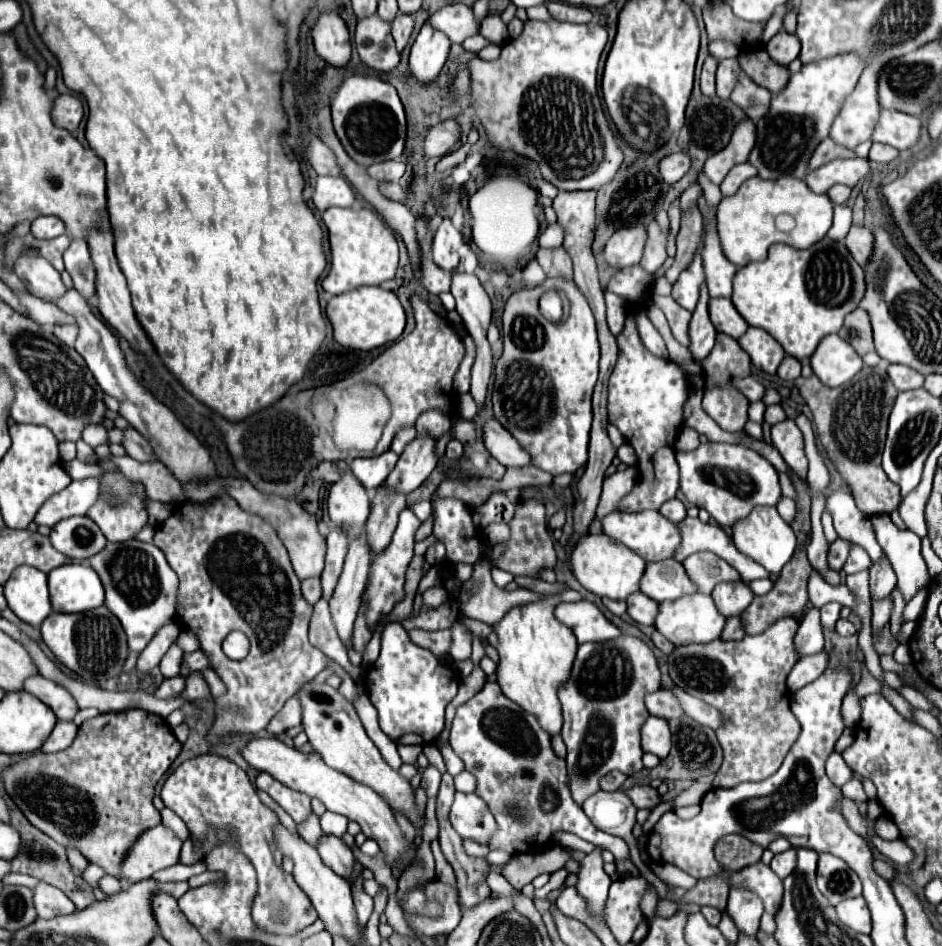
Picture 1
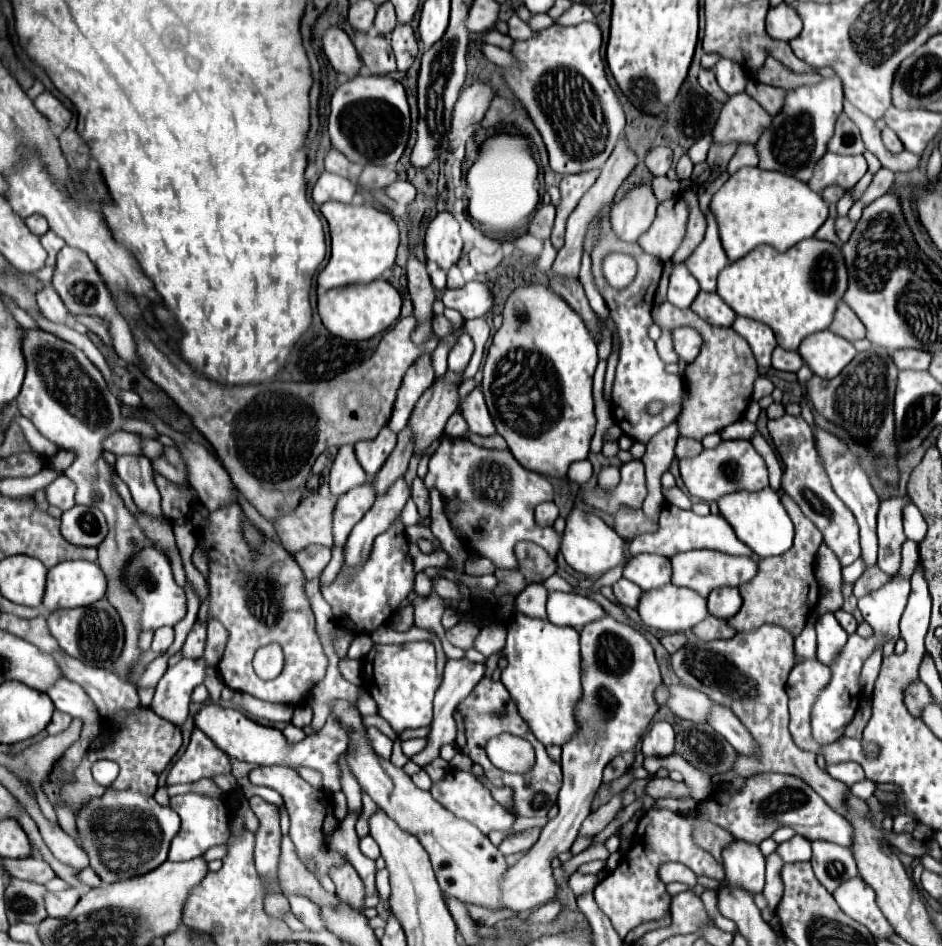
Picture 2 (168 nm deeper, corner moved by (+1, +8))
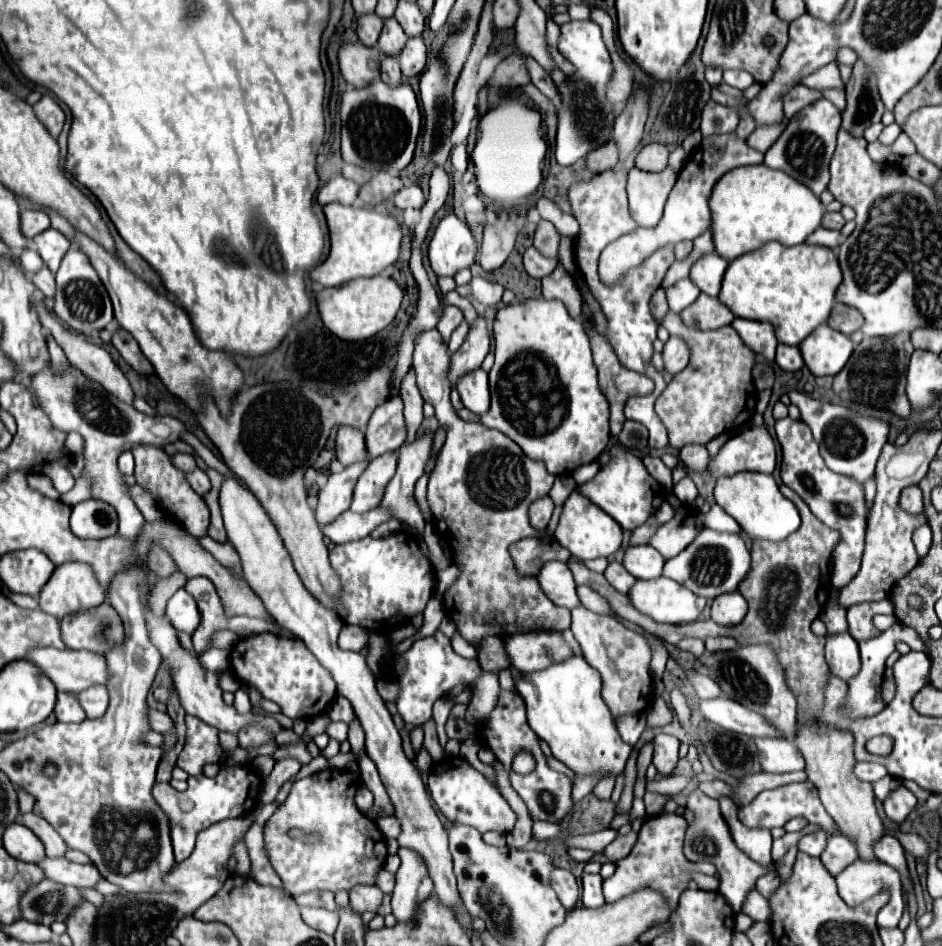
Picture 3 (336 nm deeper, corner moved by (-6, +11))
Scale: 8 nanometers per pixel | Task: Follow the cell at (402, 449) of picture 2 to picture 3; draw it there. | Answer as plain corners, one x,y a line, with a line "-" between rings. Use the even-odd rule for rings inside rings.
408,372
402,380
402,388
400,388
400,396
404,400
404,420
406,420
406,430
408,430
408,436
406,436
406,444
414,442
416,440
416,434
420,430
420,424
422,424
422,396
420,396
420,390
416,386
416,376
414,372

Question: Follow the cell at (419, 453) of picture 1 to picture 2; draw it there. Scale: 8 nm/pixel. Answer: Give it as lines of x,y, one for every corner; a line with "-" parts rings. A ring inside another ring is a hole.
447,371
443,377
437,377
433,385
417,401
411,415
415,451
425,453
433,445
433,441
441,437
441,431
445,429
449,415
453,415
459,407
461,379
463,373
449,375

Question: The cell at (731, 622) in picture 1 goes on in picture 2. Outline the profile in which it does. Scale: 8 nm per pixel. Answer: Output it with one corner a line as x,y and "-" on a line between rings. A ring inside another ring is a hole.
711,617
705,619
705,623
699,623
697,627
693,627
691,631
697,639
705,639
705,641
713,641
713,639
729,639
735,635
735,631
727,625
727,621

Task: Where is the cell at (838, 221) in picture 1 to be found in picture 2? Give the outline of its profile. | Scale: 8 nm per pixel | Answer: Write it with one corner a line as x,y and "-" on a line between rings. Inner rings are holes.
829,217
829,219
823,223
823,227
819,227
819,231
815,233
815,239
829,241
829,243
835,243
835,245
839,245
839,243
841,243
841,241
837,239
835,229
833,229
833,217

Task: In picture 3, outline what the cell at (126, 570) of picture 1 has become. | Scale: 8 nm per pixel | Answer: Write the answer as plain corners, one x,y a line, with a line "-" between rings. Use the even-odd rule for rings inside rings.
184,588
176,590
174,596
168,600
166,616
176,630
182,630
188,634
192,634
200,622
198,606
196,606
194,598

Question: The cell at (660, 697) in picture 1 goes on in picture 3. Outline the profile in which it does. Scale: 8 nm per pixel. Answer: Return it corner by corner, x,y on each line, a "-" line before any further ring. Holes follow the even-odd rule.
726,696
702,700
700,712
708,722
718,724
730,732
740,732
746,736
780,736
762,716
748,712
748,708
736,704
734,700
728,700

